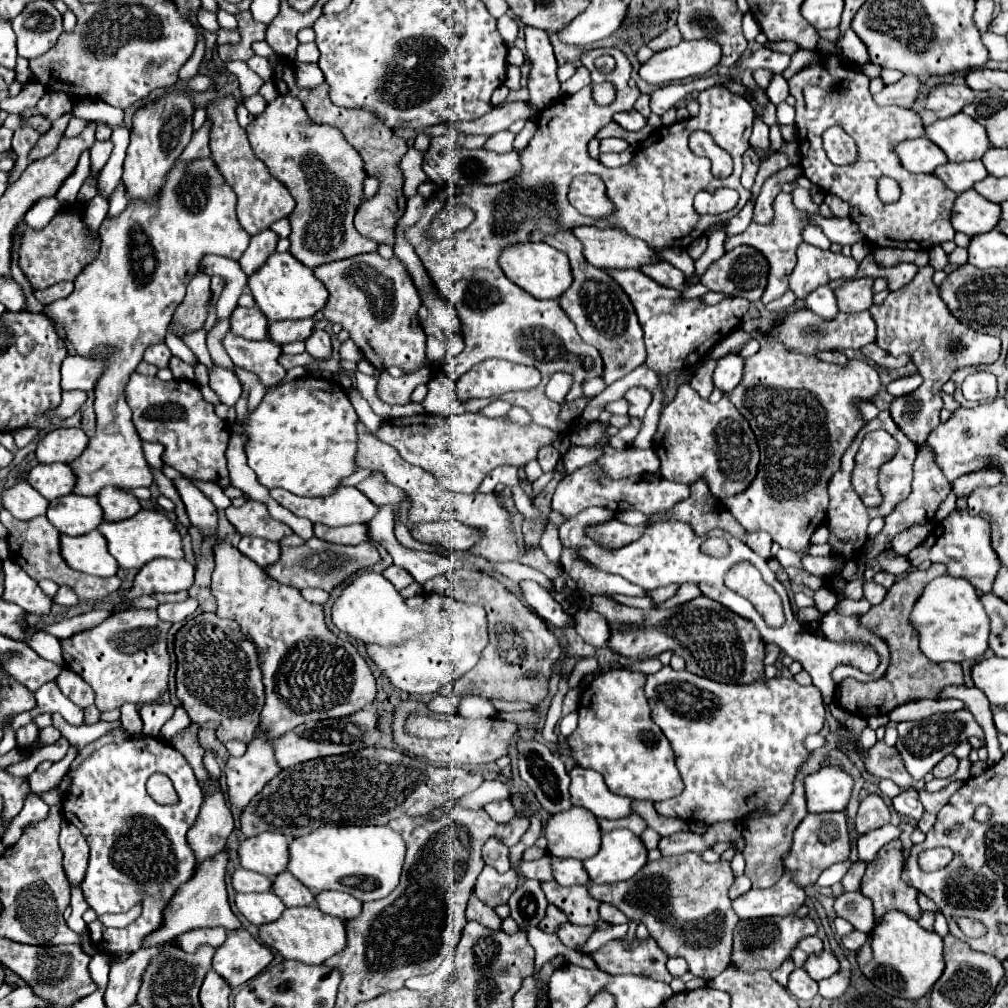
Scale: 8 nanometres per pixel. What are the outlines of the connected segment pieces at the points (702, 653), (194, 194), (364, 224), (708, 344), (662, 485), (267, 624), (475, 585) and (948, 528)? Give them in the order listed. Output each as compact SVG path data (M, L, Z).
M594 595L592 607L608 619L612 637L610 649L624 657L650 659L672 651L686 661L690 673L718 683L748 685L764 679L764 641L750 619L742 619L718 601L704 595L670 609L636 609L612 601L606 595Z
M204 159L186 167L178 161L178 167L170 173L170 183L166 183L166 191L162 191L162 199L158 203L150 203L150 207L142 207L142 203L128 203L126 211L116 219L106 219L102 223L102 251L94 263L84 267L80 275L74 279L74 291L44 307L44 313L54 325L60 325L66 331L68 341L80 355L90 355L98 343L114 343L118 347L118 355L110 359L110 367L106 367L102 379L98 379L94 395L94 411L96 411L96 433L92 435L86 451L70 463L74 473L78 475L78 483L74 487L76 495L94 497L100 493L102 487L118 487L118 489L136 489L136 487L150 487L154 477L150 465L146 463L142 441L132 425L130 407L124 399L124 387L142 361L144 349L162 343L166 329L172 321L176 307L184 299L186 285L190 283L192 275L198 273L198 263L202 255L214 253L230 259L240 259L248 247L250 235L242 231L238 217L234 215L236 195L226 187L222 175L218 175L218 167L214 167L212 159Z
M322 83L322 85L314 87L314 89L300 89L296 93L296 97L304 103L304 109L306 109L308 117L314 123L326 123L326 125L332 125L332 127L340 129L344 139L362 155L368 175L378 175L380 177L378 193L360 205L356 217L354 217L354 225L364 237L368 237L368 239L372 239L376 243L392 245L394 227L396 227L398 219L402 217L402 213L406 209L406 197L402 193L402 175L400 175L400 169L398 169L400 157L408 151L406 141L400 139L388 127L382 127L382 123L378 123L378 119L374 119L374 115L370 115L368 111L336 107L328 97L326 83Z
M634 269L608 271L608 273L614 275L620 287L632 299L632 305L644 329L644 345L646 345L644 365L656 371L658 375L668 375L670 371L686 369L700 363L706 357L706 353L718 343L718 339L728 337L732 329L740 327L740 319L750 307L750 303L742 297L730 297L718 305L706 305L698 297L682 299L680 291L662 287L654 279L646 277L642 271Z
M586 465L586 467L576 469L574 473L566 475L566 477L558 483L550 507L556 509L556 511L560 511L566 519L572 519L572 517L578 515L582 509L594 507L594 505L612 509L614 513L622 513L622 511L636 509L636 511L642 511L642 513L646 513L646 515L652 515L652 513L660 513L660 511L672 509L676 503L688 499L688 495L690 495L690 487L686 487L686 485L682 485L682 483L674 483L674 481L662 479L662 475L642 473L642 475L628 477L626 481L614 481L614 479L602 477L602 475L600 475L600 467L596 467L596 465Z
M228 541L216 543L214 561L216 569L210 591L218 603L216 615L236 621L240 631L256 645L266 695L260 725L248 743L248 751L238 759L228 759L224 767L230 801L238 809L244 809L280 773L272 745L276 737L308 721L344 717L360 711L376 697L376 679L356 647L326 627L322 605L308 603L298 589L270 579L262 567L240 555Z
M454 567L450 579L454 583L454 599L476 601L484 605L488 613L490 641L482 651L480 661L440 693L466 697L466 691L486 691L486 695L510 695L510 701L530 701L538 705L548 695L554 665L562 657L558 637L552 633L552 629L548 629L544 619L524 607L520 599L492 575L470 567Z
M952 511L938 527L934 527L932 535L926 537L916 549L912 549L906 559L918 567L922 561L932 563L946 563L952 577L964 577L968 579L980 593L990 593L992 583L996 579L996 573L1000 569L998 557L994 555L994 549L990 547L990 525L984 519L970 517L968 511Z

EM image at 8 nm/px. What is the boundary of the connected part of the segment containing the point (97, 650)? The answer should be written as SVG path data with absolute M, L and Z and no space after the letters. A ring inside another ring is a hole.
M126 609L114 613L98 627L62 639L66 667L90 683L100 711L112 711L124 703L154 703L168 689L170 655L166 635L170 625L172 623L162 621L156 611Z

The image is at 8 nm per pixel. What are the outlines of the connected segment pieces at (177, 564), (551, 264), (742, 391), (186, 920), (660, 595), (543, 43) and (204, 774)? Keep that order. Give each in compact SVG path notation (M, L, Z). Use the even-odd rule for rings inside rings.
M154 559L146 563L134 579L130 599L152 593L186 591L194 583L194 565L186 559Z
M518 243L518 247L506 247L506 251L502 251L500 267L506 271L506 277L512 283L536 299L558 299L572 285L572 269L568 257L546 243Z
M770 343L763 344L760 347L760 351L746 359L746 365L744 365L744 377L742 381L728 393L728 399L732 401L732 405L748 419L752 431L756 433L758 437L758 445L760 445L760 467L758 467L758 475L752 483L750 489L746 489L746 493L742 495L736 495L734 499L726 499L726 509L736 517L736 521L746 529L746 531L766 531L770 533L772 541L776 541L780 547L784 549L792 549L792 551L798 551L802 553L808 545L810 545L810 537L814 533L816 527L822 525L824 517L826 517L826 507L828 507L828 495L826 495L826 487L828 487L828 481L830 481L830 475L834 475L834 471L838 471L840 467L840 459L842 459L842 453L848 449L848 445L852 443L852 439L856 437L856 433L866 425L866 421L862 419L862 413L860 409L856 407L856 399L860 401L872 401L874 395L878 395L882 383L880 383L880 377L878 377L878 371L868 365L866 361L858 361L858 359L850 359L846 365L836 365L836 363L824 363L824 361L818 361L816 357L810 357L810 355L802 355L802 353L796 353L796 351L790 351L786 349L782 343Z
M222 849L214 857L208 857L206 861L202 861L202 865L196 869L194 879L190 879L190 883L184 883L178 889L178 895L174 895L170 907L166 909L166 927L162 927L162 931L158 931L158 935L150 935L150 939L146 939L146 943L144 943L144 947L170 941L176 935L180 935L182 931L190 931L194 927L218 927L218 925L222 925L226 929L242 927L240 919L232 913L230 903L228 903L228 893L226 893L228 859L230 859L228 849Z
M668 585L668 587L658 587L658 589L652 589L652 591L646 591L646 595L652 599L652 603L662 603L666 599L670 599L674 593L676 593L678 585Z
M526 27L526 59L530 63L530 103L542 111L560 99L560 83L556 79L558 65L546 31Z
M190 727L190 731L186 731L186 735L178 735L178 739L174 739L172 745L186 757L186 761L192 767L196 779L202 781L202 783L208 783L208 775L210 773L206 771L206 767L202 763L204 749L200 747L198 739L194 739L194 737L196 737L196 731L194 731L194 727Z

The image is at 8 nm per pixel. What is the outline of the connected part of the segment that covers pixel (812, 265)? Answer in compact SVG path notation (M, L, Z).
M802 243L802 247L798 247L798 265L790 275L790 289L798 299L806 299L806 295L820 285L828 285L835 279L855 278L857 270L858 263L851 256Z

